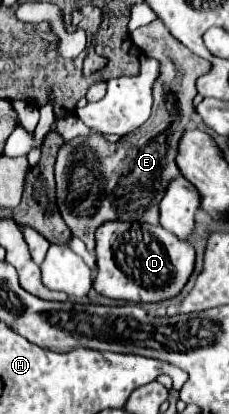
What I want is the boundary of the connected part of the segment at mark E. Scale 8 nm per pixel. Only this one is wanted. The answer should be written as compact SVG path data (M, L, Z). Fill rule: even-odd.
M155 18L151 24L131 32L131 40L149 58L161 60L159 78L153 84L153 114L151 118L119 142L107 142L103 134L91 132L85 140L73 138L59 150L55 164L57 206L73 232L81 238L91 254L95 254L95 230L107 220L129 220L159 224L159 202L167 184L181 172L175 164L177 144L187 128L197 94L195 80L209 72L209 62L187 50L177 38L169 40L171 32Z

